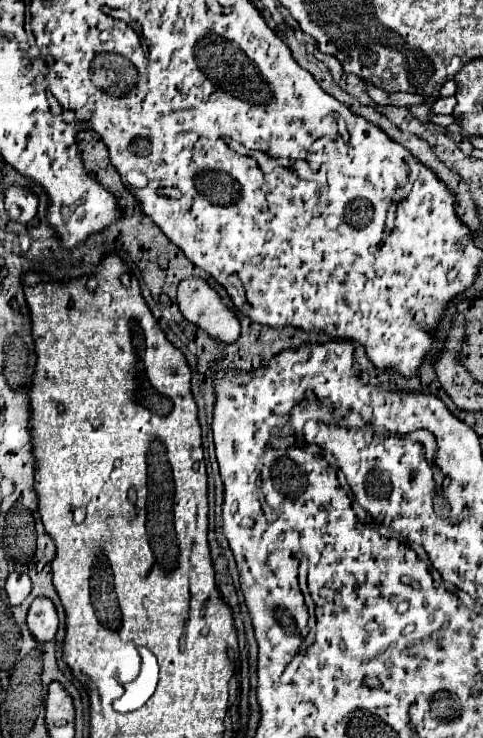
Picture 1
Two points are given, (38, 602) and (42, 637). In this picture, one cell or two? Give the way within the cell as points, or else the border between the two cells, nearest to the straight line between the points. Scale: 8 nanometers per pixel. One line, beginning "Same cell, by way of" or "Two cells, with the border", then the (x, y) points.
Same cell, by way of (48, 616)

